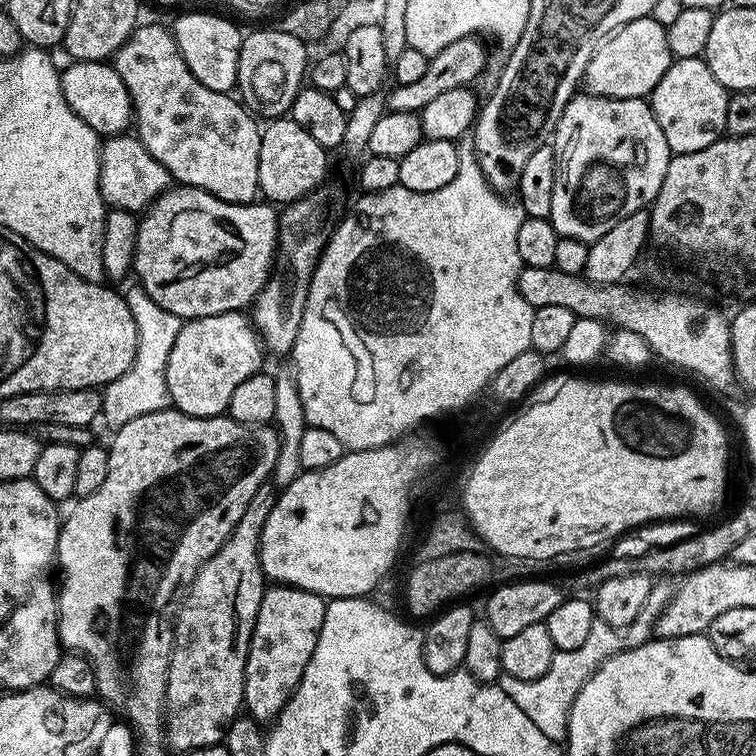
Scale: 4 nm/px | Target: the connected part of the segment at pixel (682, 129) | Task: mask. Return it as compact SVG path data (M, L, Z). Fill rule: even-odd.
M701 57L673 59L666 74L662 74L662 82L658 82L658 86L650 97L652 113L658 126L662 126L662 134L666 134L668 149L674 154L706 150L706 146L721 139L725 135L726 102L729 95L729 89L724 88L722 82L718 82L718 78L714 78L714 74L710 74L710 66Z

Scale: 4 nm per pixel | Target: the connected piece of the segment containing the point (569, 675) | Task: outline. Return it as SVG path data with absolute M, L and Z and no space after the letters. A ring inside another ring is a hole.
M653 583L650 590L650 598L642 606L638 618L630 622L630 626L610 626L600 619L596 619L594 626L590 626L590 635L578 646L578 650L555 651L549 669L540 678L533 681L522 681L508 675L501 675L498 683L500 689L506 694L506 698L511 698L514 703L546 734L546 738L557 742L567 741L568 738L568 715L574 706L574 698L578 698L578 690L586 686L586 682L614 654L622 654L626 650L634 650L638 646L647 644L653 639L656 620L662 614L664 608L671 602L673 595L673 585Z

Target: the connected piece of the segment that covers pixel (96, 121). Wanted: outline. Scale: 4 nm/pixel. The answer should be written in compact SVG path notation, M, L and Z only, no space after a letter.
M72 60L63 65L60 81L62 82L62 98L66 98L66 106L86 122L102 138L127 133L133 127L132 99L126 90L126 82L118 74L118 70L103 60Z

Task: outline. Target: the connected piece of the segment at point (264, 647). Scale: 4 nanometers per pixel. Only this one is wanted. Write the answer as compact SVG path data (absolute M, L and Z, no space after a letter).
M273 583L271 586L265 587L264 597L258 610L258 618L254 622L252 641L248 647L246 670L244 671L243 707L251 719L257 722L271 722L288 704L288 700L294 694L294 690L310 662L310 654L314 654L314 646L318 646L318 634L322 630L325 607L325 597L313 592L292 588L288 584Z

